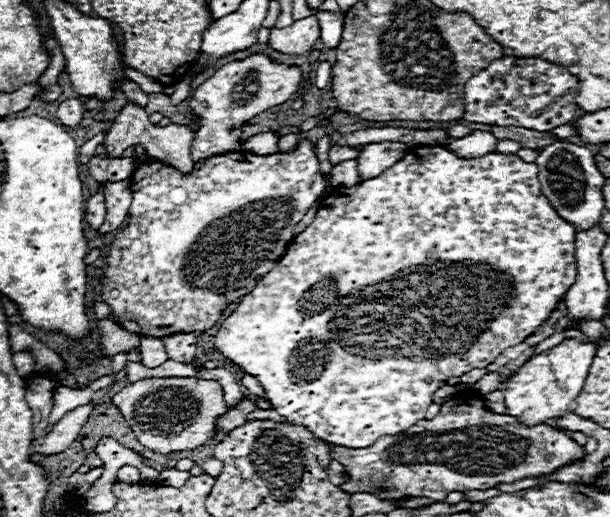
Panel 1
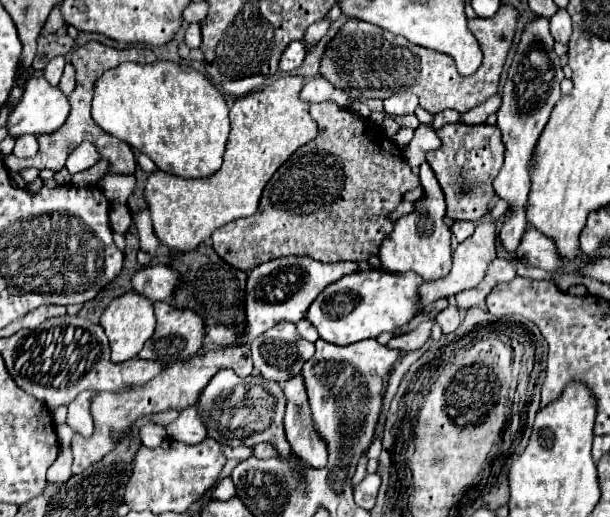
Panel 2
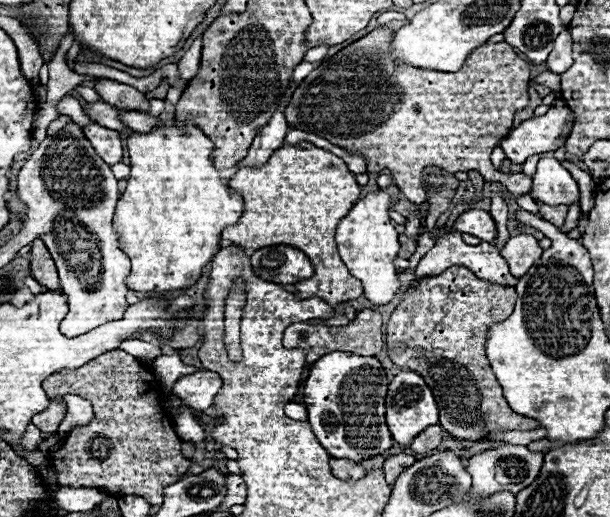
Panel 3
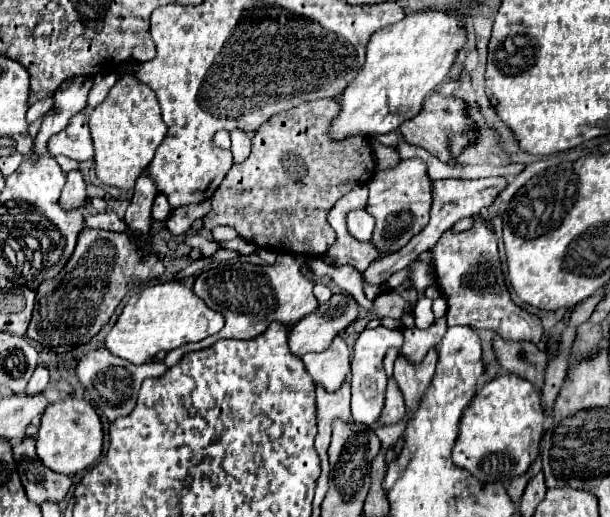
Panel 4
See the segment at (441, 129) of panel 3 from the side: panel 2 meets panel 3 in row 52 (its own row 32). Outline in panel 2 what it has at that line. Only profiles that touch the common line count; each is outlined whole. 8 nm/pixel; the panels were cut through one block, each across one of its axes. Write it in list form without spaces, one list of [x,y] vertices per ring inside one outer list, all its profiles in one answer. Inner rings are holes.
[[[502,4],[494,18],[468,18],[470,32],[476,36],[478,44],[484,44],[482,66],[470,76],[462,76],[456,70],[452,56],[412,44],[404,36],[390,34],[388,30],[382,30],[374,24],[350,18],[326,44],[320,60],[320,74],[334,88],[344,90],[352,100],[386,100],[398,92],[412,92],[420,98],[420,106],[432,114],[438,114],[446,108],[462,114],[482,104],[486,96],[498,92],[500,72],[506,62],[508,50],[514,44],[518,18],[520,12],[508,4]]]

